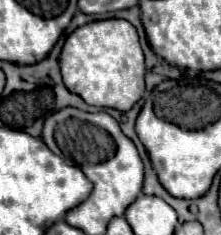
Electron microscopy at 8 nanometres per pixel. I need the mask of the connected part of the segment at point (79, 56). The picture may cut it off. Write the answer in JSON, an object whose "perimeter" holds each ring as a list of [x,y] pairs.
{"perimeter":[[[125,19],[93,21],[75,29],[61,51],[61,75],[65,87],[87,105],[129,111],[145,91],[145,61],[135,27]]]}

